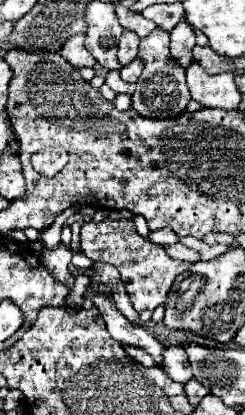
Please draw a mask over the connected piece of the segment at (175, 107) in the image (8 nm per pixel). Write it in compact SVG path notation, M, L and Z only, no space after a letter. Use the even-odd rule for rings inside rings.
M164 29L152 31L152 35L144 37L140 43L140 57L144 59L144 71L136 83L136 93L132 95L132 107L138 115L148 119L170 119L178 117L186 111L190 101L190 93L186 87L186 71L172 63L172 55L168 51L170 33Z

